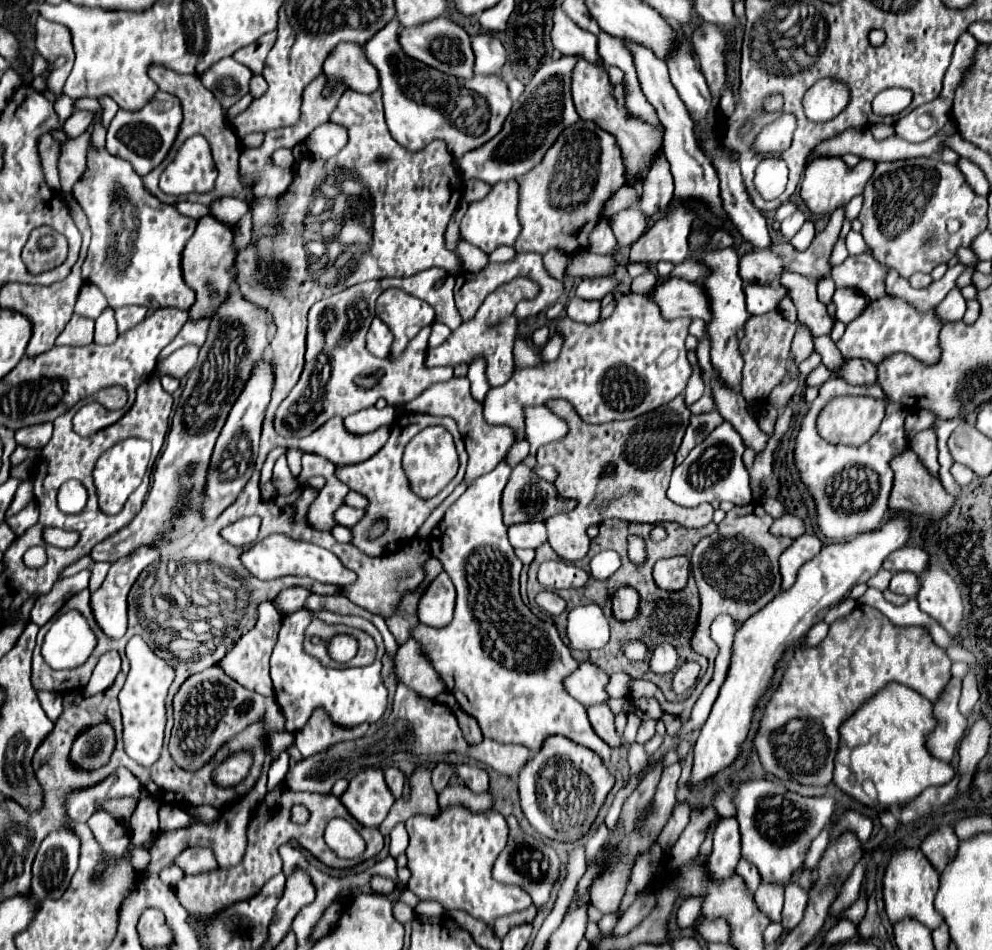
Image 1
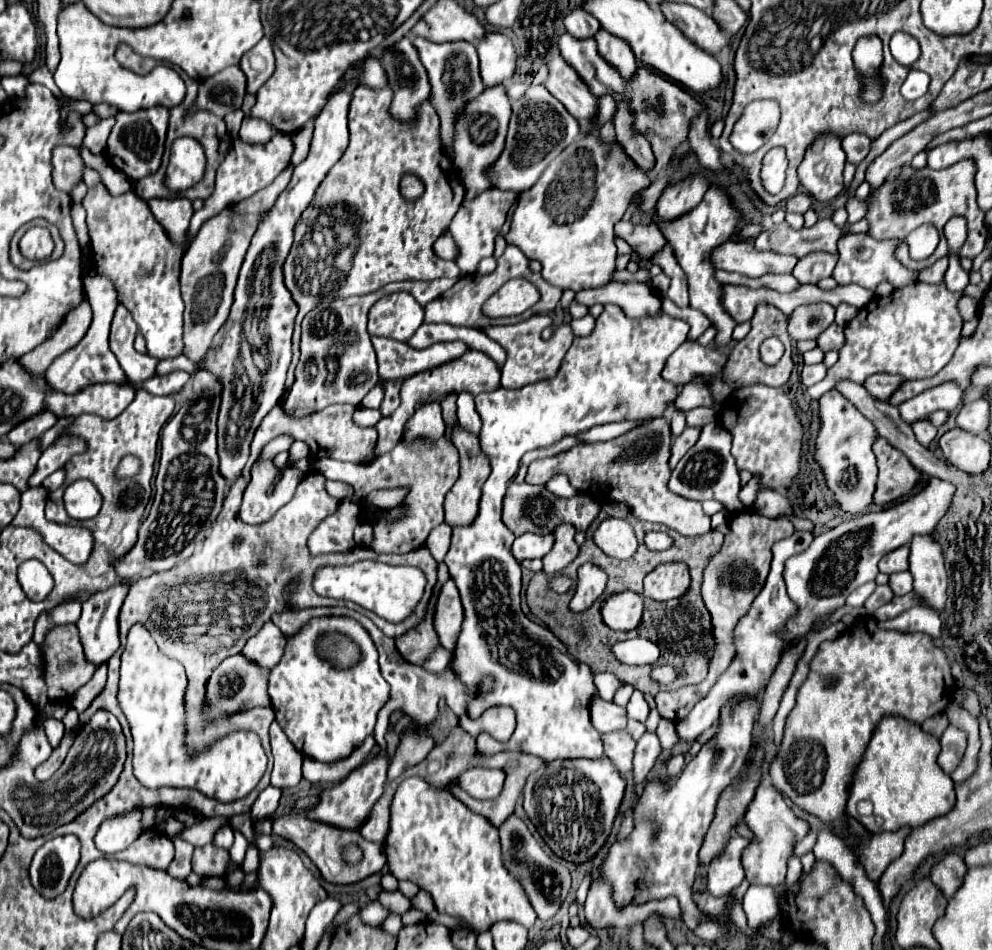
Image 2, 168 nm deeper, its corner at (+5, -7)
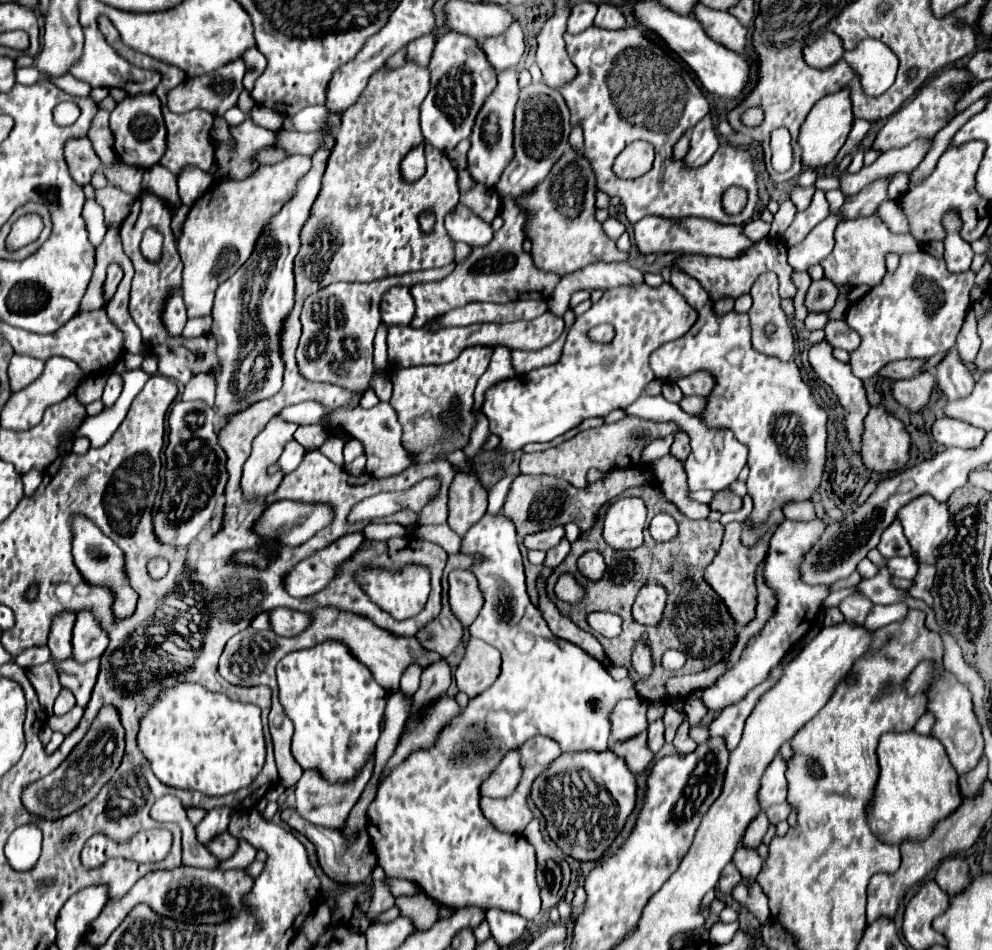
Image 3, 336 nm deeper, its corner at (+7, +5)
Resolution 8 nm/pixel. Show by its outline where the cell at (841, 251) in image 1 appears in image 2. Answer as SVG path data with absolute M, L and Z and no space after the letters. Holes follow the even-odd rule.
M818 220L812 228L792 230L786 222L778 226L768 226L756 240L754 246L758 250L772 250L780 254L792 254L792 256L806 256L816 250L836 252L836 242L840 236L848 234L848 226L836 226L832 220Z

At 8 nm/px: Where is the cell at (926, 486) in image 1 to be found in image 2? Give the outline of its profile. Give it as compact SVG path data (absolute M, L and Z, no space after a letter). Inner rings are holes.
M876 438L874 454L878 460L878 482L874 492L874 504L882 506L896 498L908 496L916 488L916 480L920 478L918 470L910 464L910 460L888 444L884 438Z

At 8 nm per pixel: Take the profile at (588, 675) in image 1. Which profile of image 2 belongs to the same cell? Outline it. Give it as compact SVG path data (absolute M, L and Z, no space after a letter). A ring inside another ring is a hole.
M594 698L594 704L590 704L590 716L592 716L594 728L600 734L624 730L626 722L628 722L626 708L616 706L614 702L606 702L602 698Z

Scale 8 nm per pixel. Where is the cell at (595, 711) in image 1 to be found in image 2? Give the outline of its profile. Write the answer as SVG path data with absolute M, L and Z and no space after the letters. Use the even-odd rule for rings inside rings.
M612 732L610 736L602 736L604 742L604 754L612 760L612 764L618 768L618 772L630 772L632 770L632 758L636 740L626 732Z

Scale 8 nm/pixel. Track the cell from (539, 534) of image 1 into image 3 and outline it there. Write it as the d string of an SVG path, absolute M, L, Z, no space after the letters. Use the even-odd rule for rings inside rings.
M556 526L556 528L548 528L544 532L536 532L532 536L524 536L522 544L526 548L534 548L534 550L548 550L548 548L556 546L562 536L564 536L564 528Z

